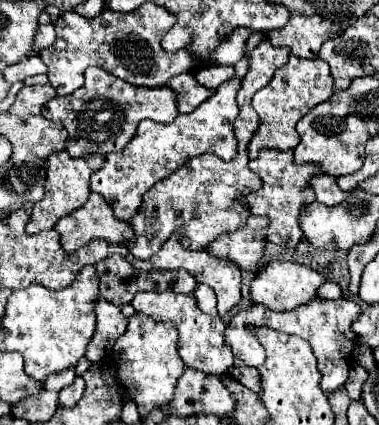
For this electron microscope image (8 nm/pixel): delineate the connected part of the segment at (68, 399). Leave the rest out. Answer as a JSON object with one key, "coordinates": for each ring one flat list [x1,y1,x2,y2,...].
{"coordinates":[[77,376,71,386,63,388,63,390,59,392,59,406,71,408,71,406,75,406,75,402,79,402,81,396,83,396,83,378]]}

